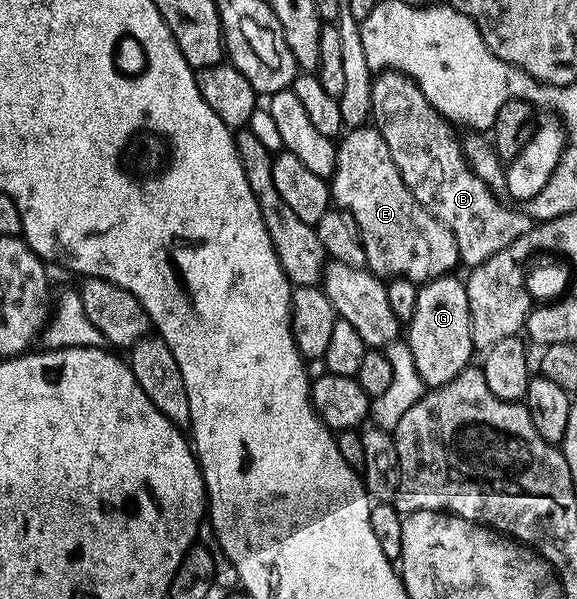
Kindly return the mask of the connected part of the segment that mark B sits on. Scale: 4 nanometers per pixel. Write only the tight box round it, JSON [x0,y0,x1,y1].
[370,71,534,266]

